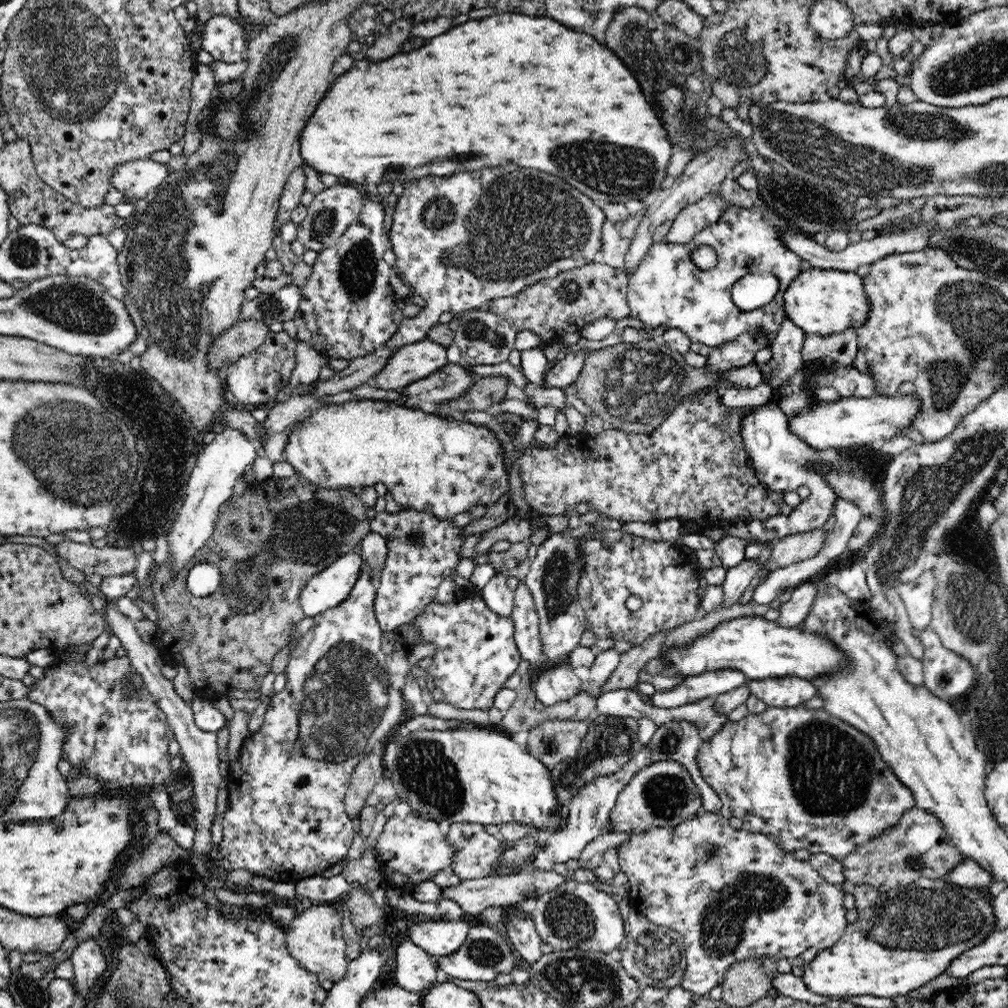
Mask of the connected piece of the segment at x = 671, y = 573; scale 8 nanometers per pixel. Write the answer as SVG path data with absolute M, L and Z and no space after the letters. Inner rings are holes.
M628 533L620 542L612 543L612 548L589 535L582 536L579 543L584 576L588 576L592 584L586 608L586 630L592 630L597 639L626 640L636 647L653 635L671 631L699 618L702 605L697 559L686 555L677 545L664 539L656 541ZM630 596L639 596L642 600L637 612L630 612L626 607Z

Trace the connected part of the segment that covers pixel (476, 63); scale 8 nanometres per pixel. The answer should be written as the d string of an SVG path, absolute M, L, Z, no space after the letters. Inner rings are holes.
M500 14L500 16L486 18L486 20L470 20L470 22L462 24L462 26L450 28L446 34L440 34L440 36L432 38L426 46L422 46L420 50L414 50L414 52L410 52L410 54L396 54L396 56L392 56L392 58L388 58L388 60L384 60L384 62L380 62L380 64L370 64L370 61L366 58L358 60L346 74L337 76L337 78L338 80L334 82L334 86L332 86L332 88L328 90L328 94L324 96L322 104L318 104L318 108L316 108L312 120L308 120L308 124L306 124L306 128L304 128L304 134L300 136L300 144L302 144L300 148L304 148L302 152L304 152L303 158L305 164L308 168L320 170L320 173L323 174L326 173L338 178L346 178L363 186L367 184L398 184L398 182L403 185L406 184L406 181L419 179L420 176L448 177L460 172L472 172L482 170L482 168L494 168L494 166L502 166L502 164L506 164L506 162L512 162L512 164L520 164L520 166L524 166L524 168L536 168L536 170L548 172L550 175L559 176L562 180L568 181L568 184L574 186L574 188L580 190L585 196L588 196L592 201L598 204L625 203L630 202L631 200L644 202L646 199L652 198L652 190L662 190L664 186L669 186L668 172L666 172L666 168L668 168L668 164L670 164L670 156L672 156L672 152L674 152L674 146L672 146L672 142L668 140L668 132L666 132L666 128L664 128L662 122L660 122L662 108L660 108L660 106L656 108L656 106L652 106L652 104L646 100L646 96L642 94L642 88L640 88L638 80L636 80L636 78L632 76L632 72L622 64L622 60L620 60L616 54L612 54L610 48L606 48L604 44L598 44L592 36L588 36L588 33L574 32L574 30L570 30L570 28L566 28L566 26L562 26L562 24L554 22L554 20L550 20L550 18L532 18L532 16Z

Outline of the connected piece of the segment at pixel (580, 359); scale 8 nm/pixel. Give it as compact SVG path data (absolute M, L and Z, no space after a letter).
M579 349L571 351L562 360L556 362L549 370L544 372L544 385L546 387L559 387L565 389L580 376L584 363L591 351Z

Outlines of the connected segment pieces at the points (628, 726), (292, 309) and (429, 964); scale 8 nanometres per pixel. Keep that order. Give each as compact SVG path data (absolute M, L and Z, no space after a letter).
M589 716L587 719L588 734L582 740L581 748L573 758L566 758L550 769L554 791L558 797L558 811L566 816L566 808L573 794L593 777L612 774L620 770L626 762L636 757L646 746L640 743L636 718L623 716Z
M291 283L276 292L260 293L254 300L245 301L240 319L258 320L269 325L294 320L301 300L301 289Z
M402 941L396 949L396 984L408 992L424 994L439 980L434 957L412 941Z

